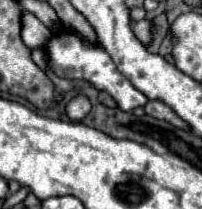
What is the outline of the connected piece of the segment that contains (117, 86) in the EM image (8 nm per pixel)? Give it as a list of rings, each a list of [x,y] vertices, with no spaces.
[[[61,30],[59,34],[53,34],[49,44],[47,44],[47,54],[49,54],[49,68],[61,76],[61,78],[71,78],[71,80],[89,80],[97,90],[105,90],[109,92],[115,102],[119,104],[121,110],[133,110],[133,108],[139,108],[139,106],[145,106],[149,102],[149,98],[139,92],[133,84],[129,84],[129,80],[117,70],[115,62],[111,60],[111,56],[103,50],[103,48],[97,48],[97,46],[91,46],[87,42],[83,42],[75,32],[71,30]]]

